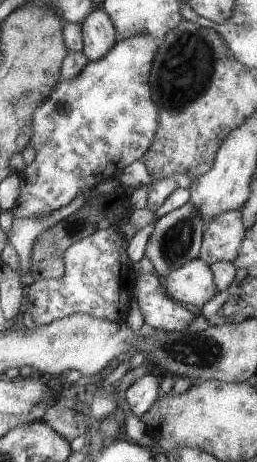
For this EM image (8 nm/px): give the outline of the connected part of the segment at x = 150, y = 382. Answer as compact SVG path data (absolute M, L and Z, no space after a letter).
M151 373L136 380L126 390L126 402L130 411L138 418L142 419L142 416L151 409L161 395L162 378L158 373Z

